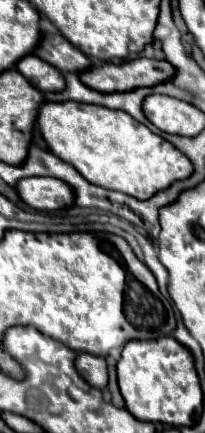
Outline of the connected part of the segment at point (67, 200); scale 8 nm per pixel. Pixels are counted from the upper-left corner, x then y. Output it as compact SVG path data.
M29 177L17 183L21 201L37 211L57 211L73 205L73 189L55 177Z

